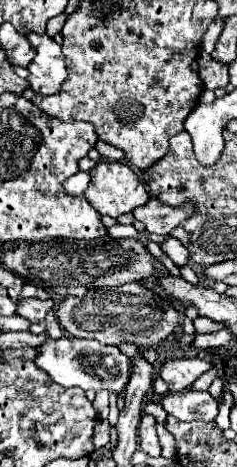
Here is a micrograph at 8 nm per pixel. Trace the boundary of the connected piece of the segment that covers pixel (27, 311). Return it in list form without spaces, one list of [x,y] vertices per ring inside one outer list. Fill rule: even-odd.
[[[18,300],[16,302],[16,314],[30,320],[30,322],[42,322],[46,312],[54,306],[54,300]]]

